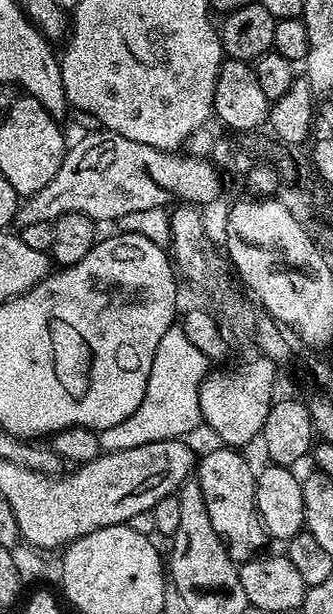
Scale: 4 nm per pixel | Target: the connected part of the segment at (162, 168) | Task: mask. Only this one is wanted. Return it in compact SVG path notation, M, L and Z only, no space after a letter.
M94 131L80 138L84 139L65 150L62 165L58 165L58 173L54 173L54 181L21 202L16 214L17 228L42 221L55 223L68 213L85 214L95 221L117 221L142 209L167 208L172 202L180 205L212 203L220 195L217 164L207 158L195 159L185 153L154 149L113 131Z

